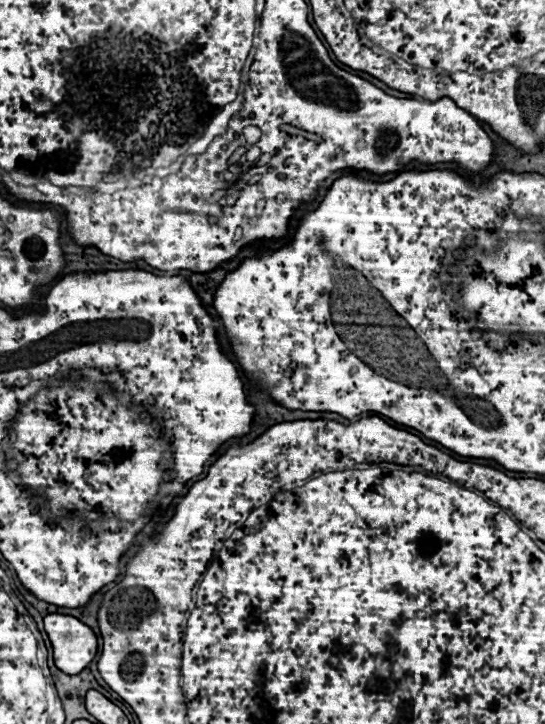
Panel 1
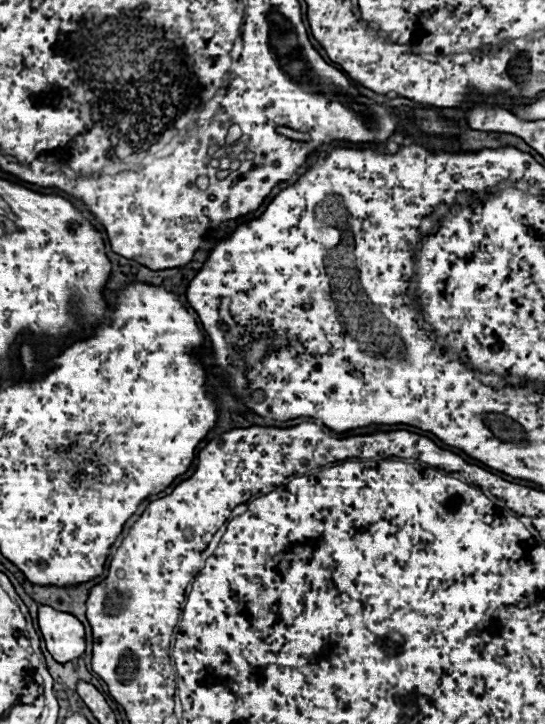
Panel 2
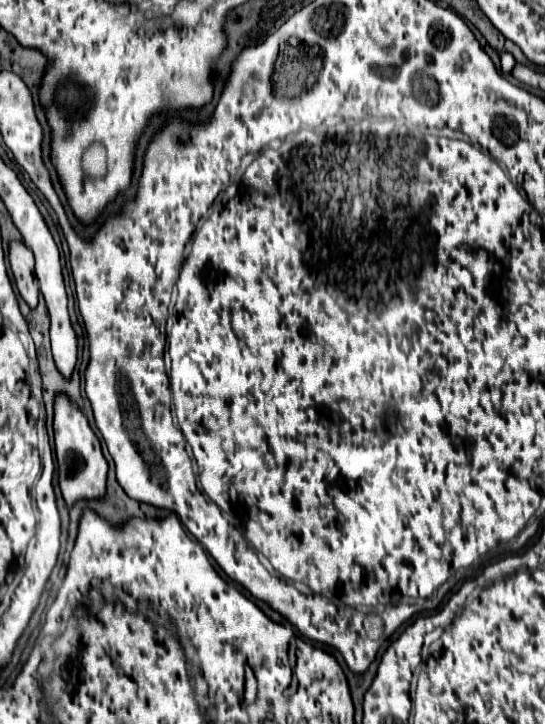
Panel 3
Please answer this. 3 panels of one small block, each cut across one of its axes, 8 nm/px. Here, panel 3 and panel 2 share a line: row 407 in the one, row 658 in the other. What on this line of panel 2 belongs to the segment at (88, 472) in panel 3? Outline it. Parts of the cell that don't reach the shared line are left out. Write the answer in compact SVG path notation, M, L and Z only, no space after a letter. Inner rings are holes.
M38 606L38 626L42 630L48 652L56 662L64 664L80 658L86 650L84 626L68 612L58 612L52 606Z

